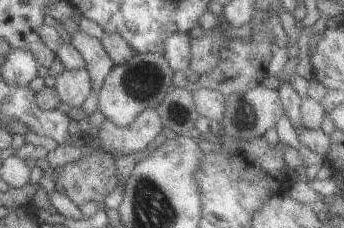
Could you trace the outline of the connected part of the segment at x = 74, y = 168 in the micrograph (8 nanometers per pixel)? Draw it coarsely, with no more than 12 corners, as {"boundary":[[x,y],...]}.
{"boundary":[[101,149],[54,168],[55,192],[101,204],[118,185]]}

